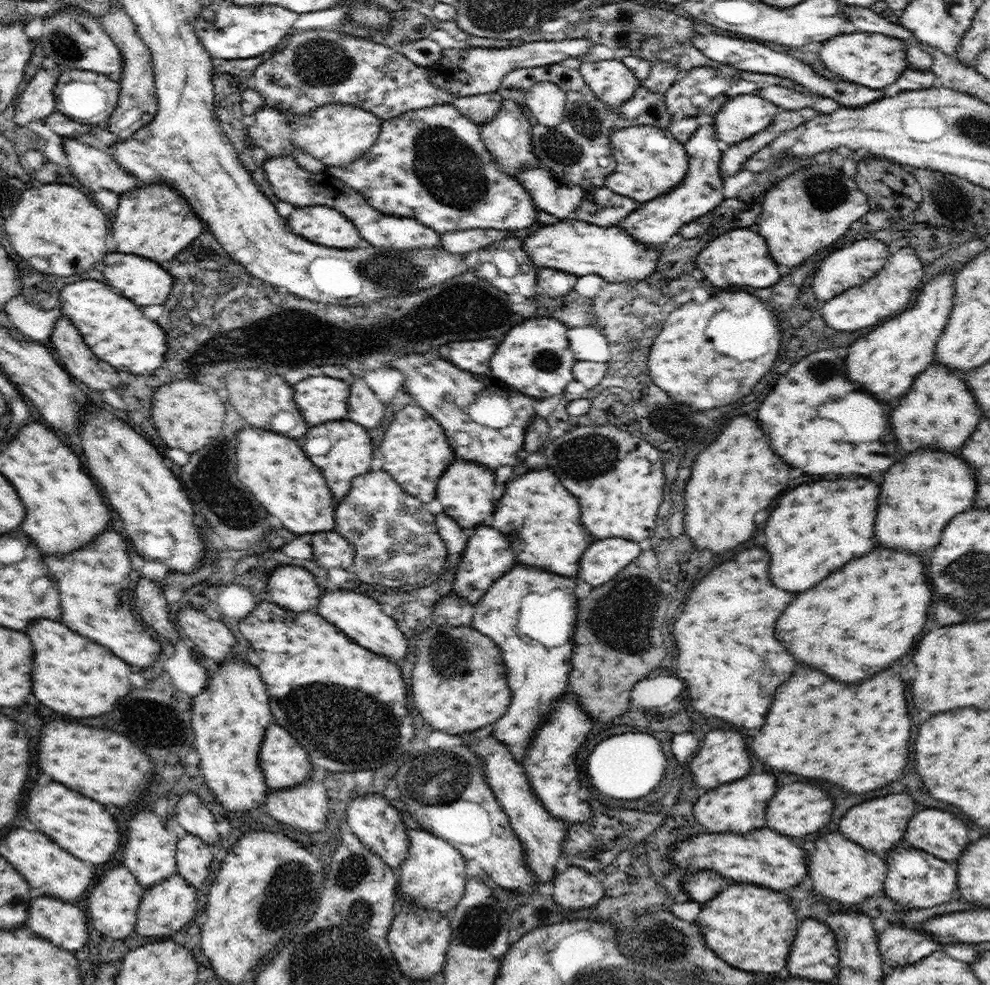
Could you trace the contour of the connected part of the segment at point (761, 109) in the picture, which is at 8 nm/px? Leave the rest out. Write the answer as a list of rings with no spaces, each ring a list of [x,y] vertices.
[[[740,94],[714,115],[716,136],[729,146],[764,130],[776,116],[776,105],[757,94]]]

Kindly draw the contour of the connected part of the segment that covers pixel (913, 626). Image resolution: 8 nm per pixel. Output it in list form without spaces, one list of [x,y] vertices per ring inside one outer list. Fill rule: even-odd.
[[[878,546],[862,558],[844,564],[818,586],[796,596],[776,622],[780,642],[812,668],[840,682],[860,682],[892,666],[922,632],[932,586],[922,560],[912,552]]]

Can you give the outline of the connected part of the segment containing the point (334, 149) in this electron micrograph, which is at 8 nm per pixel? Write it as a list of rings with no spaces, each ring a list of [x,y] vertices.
[[[326,104],[304,116],[293,116],[289,112],[264,106],[247,120],[247,135],[250,144],[265,150],[264,160],[292,154],[294,149],[304,149],[327,169],[332,166],[347,168],[372,148],[379,137],[382,121],[372,112],[344,104]]]

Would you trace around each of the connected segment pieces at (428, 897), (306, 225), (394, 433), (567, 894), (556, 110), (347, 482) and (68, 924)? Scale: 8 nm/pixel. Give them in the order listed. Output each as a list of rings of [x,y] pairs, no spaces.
[[[409,829],[407,833],[410,846],[407,858],[401,866],[402,875],[397,894],[412,901],[413,905],[445,914],[447,910],[454,908],[460,902],[465,893],[468,877],[466,859],[457,848],[426,829]]]
[[[320,206],[294,208],[287,217],[290,230],[310,242],[330,248],[356,248],[362,238],[352,221],[346,220],[335,208]]]
[[[407,404],[402,410],[394,412],[394,420],[382,442],[384,468],[409,495],[423,503],[436,499],[437,482],[457,458],[450,446],[441,424],[433,419],[421,406]]]
[[[572,865],[552,880],[549,890],[562,910],[593,907],[605,895],[603,884],[596,875]]]
[[[538,82],[528,89],[523,104],[541,125],[555,127],[562,122],[566,95],[554,82]]]
[[[336,420],[336,422],[314,426],[308,430],[306,442],[304,442],[306,456],[322,470],[332,494],[338,500],[348,496],[352,479],[371,471],[370,464],[372,464],[372,456],[374,456],[372,450],[374,450],[374,446],[370,442],[368,432],[364,428],[360,428],[360,424],[351,420],[340,420],[340,422]]]
[[[40,896],[32,902],[26,924],[38,936],[64,950],[78,950],[88,938],[86,914],[76,904],[52,896]]]

